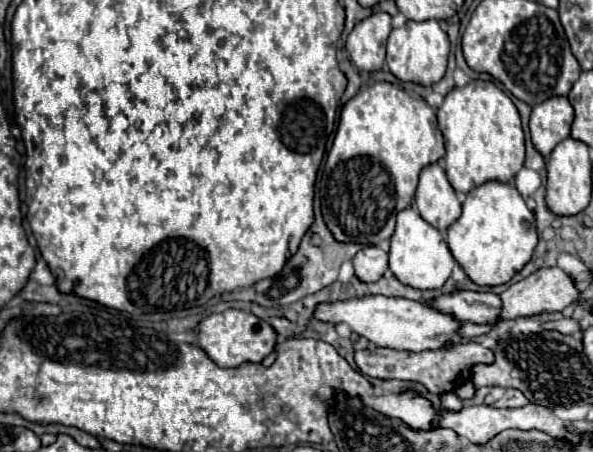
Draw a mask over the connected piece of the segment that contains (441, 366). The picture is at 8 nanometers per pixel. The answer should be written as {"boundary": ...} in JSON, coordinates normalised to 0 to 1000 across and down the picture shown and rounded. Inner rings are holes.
{"boundary":[[[754,759],[754,768],[740,768],[734,777],[663,777],[663,772],[626,772],[626,777],[602,777],[599,803],[612,830],[639,834],[639,838],[680,838],[710,847],[723,869],[757,869],[767,865],[777,847],[794,838],[794,812],[801,803],[831,803],[828,772],[811,768],[808,759]]]}

